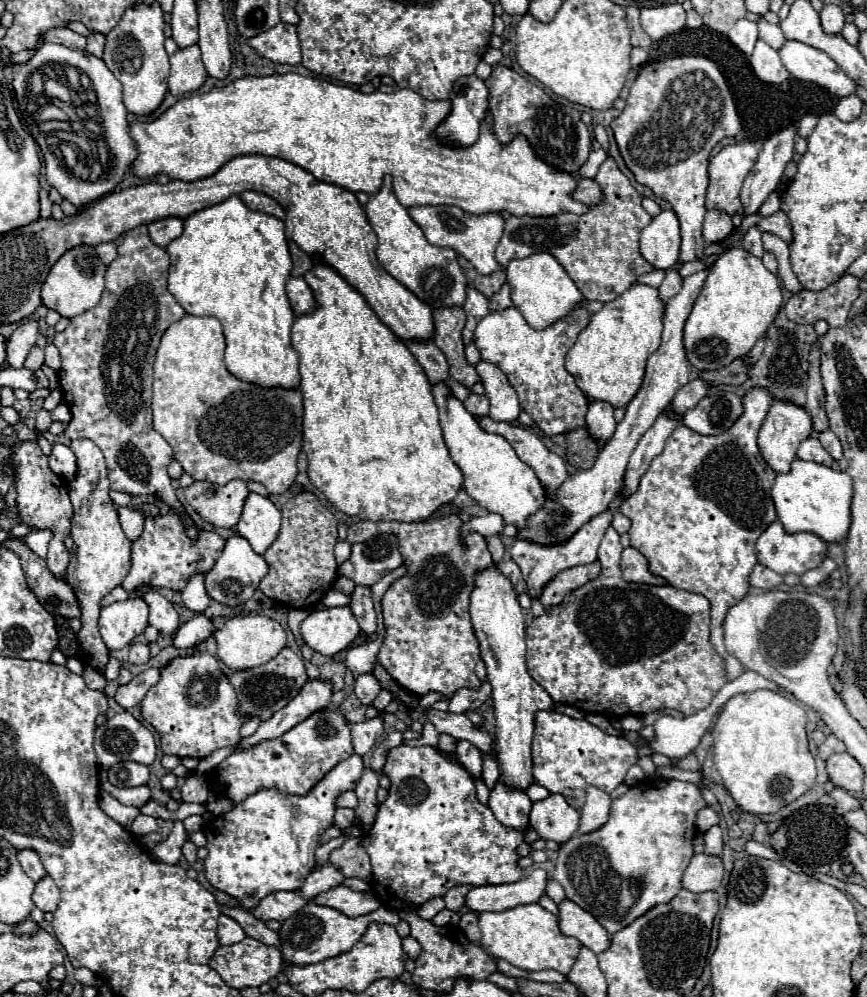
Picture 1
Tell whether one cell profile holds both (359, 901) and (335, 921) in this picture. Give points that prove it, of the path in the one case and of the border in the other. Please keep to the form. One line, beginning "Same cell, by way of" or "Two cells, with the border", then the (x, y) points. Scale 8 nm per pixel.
Two cells, with the border (314, 901), (316, 904), (320, 904), (320, 906), (334, 908), (334, 910), (342, 912), (348, 918), (365, 916), (381, 907)

